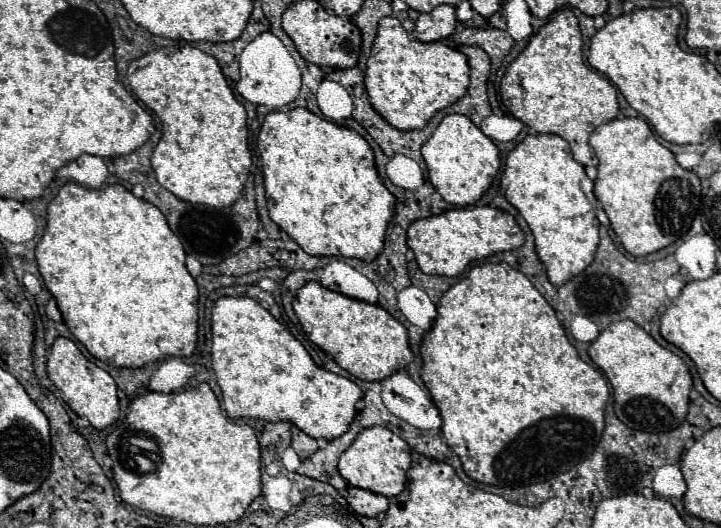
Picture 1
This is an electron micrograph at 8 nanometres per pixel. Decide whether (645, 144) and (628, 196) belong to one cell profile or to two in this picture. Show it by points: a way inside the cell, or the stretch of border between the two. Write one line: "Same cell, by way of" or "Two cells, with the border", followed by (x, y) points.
Same cell, by way of (625, 167)

